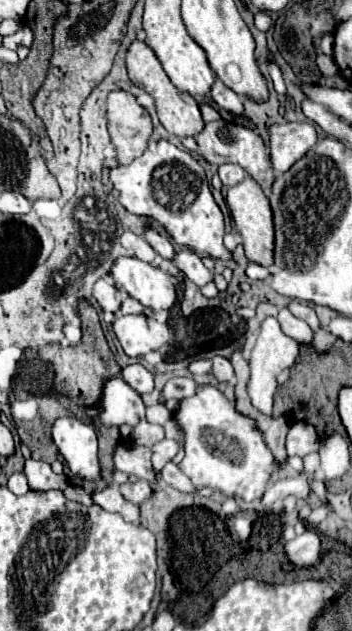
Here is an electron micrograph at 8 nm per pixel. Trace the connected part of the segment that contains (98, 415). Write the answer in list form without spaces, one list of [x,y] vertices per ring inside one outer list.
[[[109,378],[103,384],[101,398],[93,406],[83,408],[87,416],[99,420],[105,426],[137,426],[145,418],[145,404],[141,396],[121,378]]]

